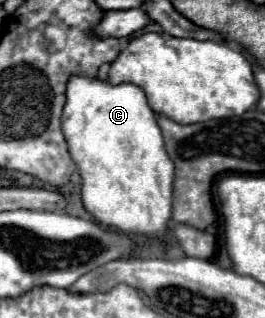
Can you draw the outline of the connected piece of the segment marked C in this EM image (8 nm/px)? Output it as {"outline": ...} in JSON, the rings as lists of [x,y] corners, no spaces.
{"outline":[[[71,75],[65,95],[67,101],[61,115],[61,131],[69,145],[69,155],[77,163],[83,179],[81,195],[85,209],[93,213],[103,225],[117,227],[123,233],[161,239],[171,221],[173,161],[165,153],[157,117],[147,105],[143,89],[131,83],[111,85],[107,81],[99,81],[97,77]]]}

